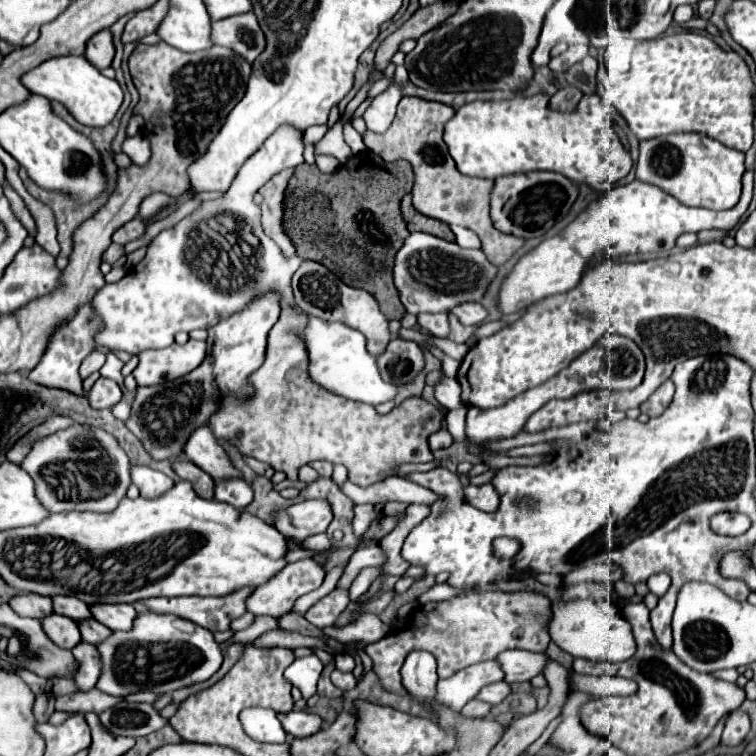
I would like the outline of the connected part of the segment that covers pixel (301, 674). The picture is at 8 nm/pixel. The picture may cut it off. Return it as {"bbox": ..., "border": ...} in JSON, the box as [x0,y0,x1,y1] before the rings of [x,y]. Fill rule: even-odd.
{"bbox":[285,656,323,700],"border":[[[306,656],[297,658],[287,670],[285,670],[285,678],[297,686],[303,694],[303,698],[308,700],[315,694],[317,690],[317,680],[321,676],[323,664],[317,656]]]}

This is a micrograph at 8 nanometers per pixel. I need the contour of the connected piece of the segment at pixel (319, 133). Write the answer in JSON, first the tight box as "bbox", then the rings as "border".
{"bbox":[303,126,327,144],"border":[[[311,126],[303,132],[303,140],[305,144],[315,144],[325,136],[325,132],[327,132],[327,126]]]}

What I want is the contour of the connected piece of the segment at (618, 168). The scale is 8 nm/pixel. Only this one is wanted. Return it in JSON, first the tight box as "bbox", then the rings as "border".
{"bbox":[443,94,633,192],"border":[[[549,94],[535,96],[515,96],[509,100],[491,100],[491,102],[469,102],[461,106],[455,116],[445,124],[443,140],[449,148],[451,158],[457,164],[457,170],[467,176],[477,178],[499,178],[503,174],[547,170],[563,174],[575,184],[587,184],[593,190],[607,192],[621,178],[625,178],[633,166],[631,154],[625,152],[615,128],[609,110],[603,106],[599,94],[585,94],[575,110],[557,112],[549,106]]]}

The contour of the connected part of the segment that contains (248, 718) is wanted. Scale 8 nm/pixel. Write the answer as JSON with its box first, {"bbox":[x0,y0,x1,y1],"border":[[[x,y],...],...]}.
{"bbox":[239,708,287,744],"border":[[[247,708],[239,714],[243,730],[257,742],[271,742],[271,744],[283,744],[287,740],[287,734],[283,732],[283,726],[277,720],[277,714],[273,710],[265,708]]]}

